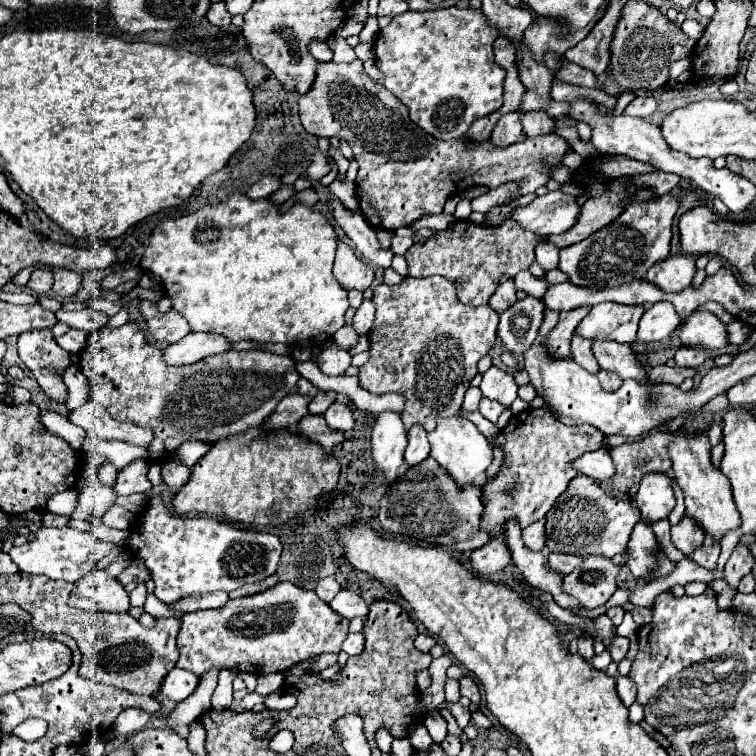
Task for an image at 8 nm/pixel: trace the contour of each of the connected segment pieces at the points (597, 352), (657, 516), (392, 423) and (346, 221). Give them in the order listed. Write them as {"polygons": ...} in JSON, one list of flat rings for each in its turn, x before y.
{"polygons":[[[592,340,592,354,596,356,600,368,616,372,622,380,634,378,636,382,646,382,646,368,640,360,640,354,630,348,630,344]],[[662,472,644,474,644,480,640,480,636,494,636,504,642,512,642,518,650,522,668,518,670,510,676,506,672,480]],[[380,412,372,426,372,456,388,480,398,478,398,468,406,450,406,428,398,412]],[[330,200,328,204,334,210,334,218,336,218,338,226,354,242,356,250,364,258,374,262,376,266,382,266,384,269,390,268,394,254,390,248,382,248,382,244,376,238,376,228,372,228,372,224,368,224,368,220,364,220,364,216,360,212,346,210,340,200]]]}

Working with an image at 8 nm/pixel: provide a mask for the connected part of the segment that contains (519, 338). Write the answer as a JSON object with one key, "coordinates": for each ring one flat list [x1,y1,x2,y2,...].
{"coordinates":[[526,296,524,300,516,300,516,304,508,308,508,312,500,314,498,336,502,338,504,346,512,354,522,356,536,340,542,316,544,316,544,302,540,298]]}

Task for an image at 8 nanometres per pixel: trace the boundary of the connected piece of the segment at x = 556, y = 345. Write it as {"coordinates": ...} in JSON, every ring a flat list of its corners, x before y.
{"coordinates":[[574,308,572,312,560,312,560,320,556,328,546,338,546,346,552,352,552,356,570,356,570,338,576,330,576,324,590,312,590,308]]}

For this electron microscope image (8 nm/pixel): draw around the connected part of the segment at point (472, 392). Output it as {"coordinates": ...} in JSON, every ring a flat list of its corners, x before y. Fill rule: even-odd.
{"coordinates":[[468,388,468,392,466,392,466,396,464,396,464,410,468,410,468,412,474,412,474,410,478,410,478,402,480,402,480,398,482,398,482,392,480,392,480,388]]}

